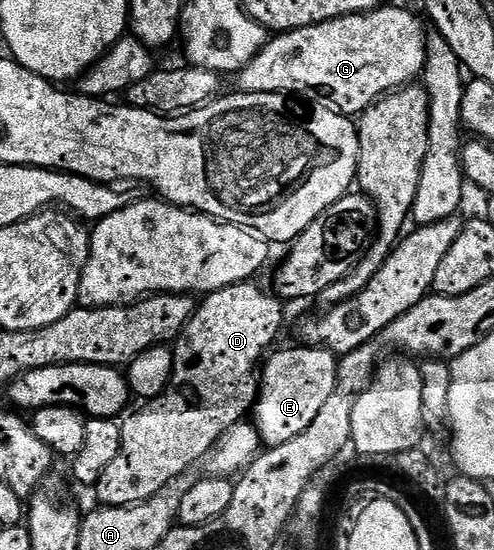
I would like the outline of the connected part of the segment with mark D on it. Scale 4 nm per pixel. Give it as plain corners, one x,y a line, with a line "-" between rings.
251,281
230,285
208,293
198,302
195,314
189,319
173,342
171,359
171,381
159,397
152,397
144,409
139,409
128,421
122,422
121,455
101,475
94,485
93,493
99,496
98,504
106,507
140,505
150,497
156,497
166,485
184,476
195,464
202,462
211,448
224,437
232,427
238,425
252,412
257,396
256,390
247,386
251,372
264,360
263,349
270,350
279,332
283,329
283,305
274,292
262,289

